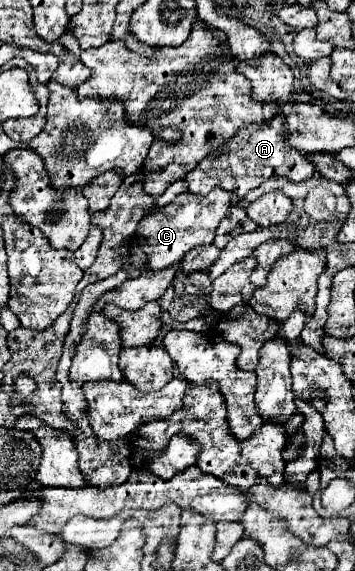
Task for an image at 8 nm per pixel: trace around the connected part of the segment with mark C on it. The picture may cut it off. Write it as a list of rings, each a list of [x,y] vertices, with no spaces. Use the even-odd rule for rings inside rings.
[[[213,189],[205,197],[193,195],[193,193],[183,193],[183,195],[177,195],[167,207],[161,207],[155,213],[145,215],[137,225],[135,237],[141,245],[141,249],[145,249],[145,253],[147,253],[149,267],[153,271],[165,269],[173,263],[179,263],[189,249],[209,245],[215,237],[215,231],[217,231],[221,219],[227,215],[231,203],[233,203],[233,193],[223,191],[223,189]]]

